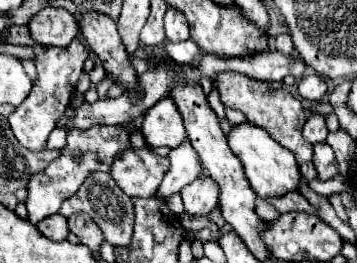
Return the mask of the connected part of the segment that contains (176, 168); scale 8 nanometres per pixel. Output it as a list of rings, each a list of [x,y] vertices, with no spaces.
[[[184,140],[178,148],[174,148],[168,154],[168,160],[170,160],[170,168],[156,194],[160,198],[168,198],[168,196],[180,192],[180,188],[184,188],[184,184],[192,182],[202,172],[202,162],[196,156],[196,152],[188,140]]]

